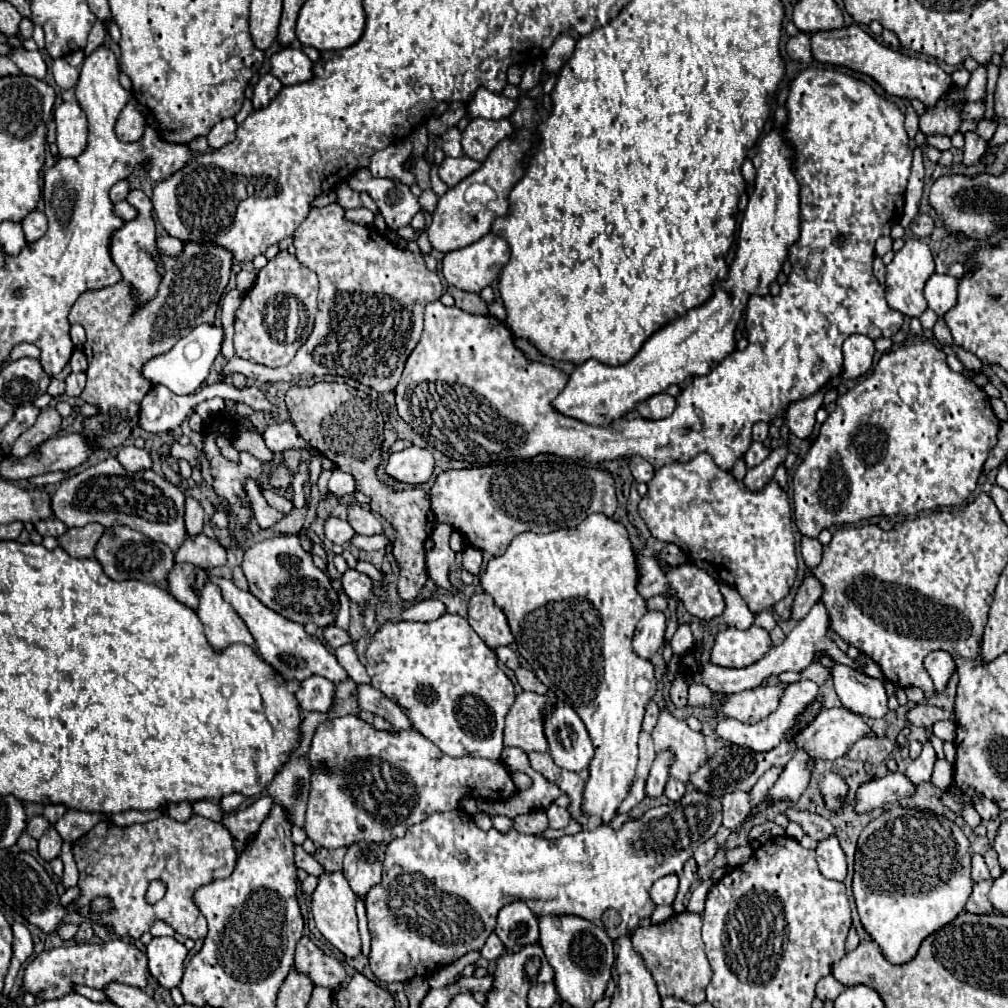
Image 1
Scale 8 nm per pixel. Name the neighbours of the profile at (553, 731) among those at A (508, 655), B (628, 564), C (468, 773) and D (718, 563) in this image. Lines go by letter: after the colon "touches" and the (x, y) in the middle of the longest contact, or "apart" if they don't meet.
A: apart
B: touches (582, 721)
C: apart
D: apart

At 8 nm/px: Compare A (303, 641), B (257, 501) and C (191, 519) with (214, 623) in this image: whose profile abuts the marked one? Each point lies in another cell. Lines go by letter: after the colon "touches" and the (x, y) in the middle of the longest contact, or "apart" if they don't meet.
A: touches (232, 607)
B: apart
C: apart

